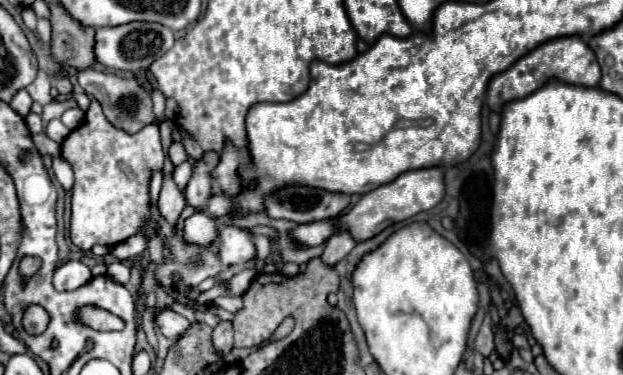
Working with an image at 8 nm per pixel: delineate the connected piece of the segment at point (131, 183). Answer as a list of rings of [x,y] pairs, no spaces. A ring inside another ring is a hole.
[[[97,100],[85,114],[83,126],[73,130],[61,144],[61,156],[75,172],[71,200],[71,236],[105,236],[105,242],[125,242],[141,224],[147,224],[147,234],[153,234],[149,218],[149,180],[155,170],[163,168],[163,150],[159,128],[143,126],[135,134],[113,126]]]

